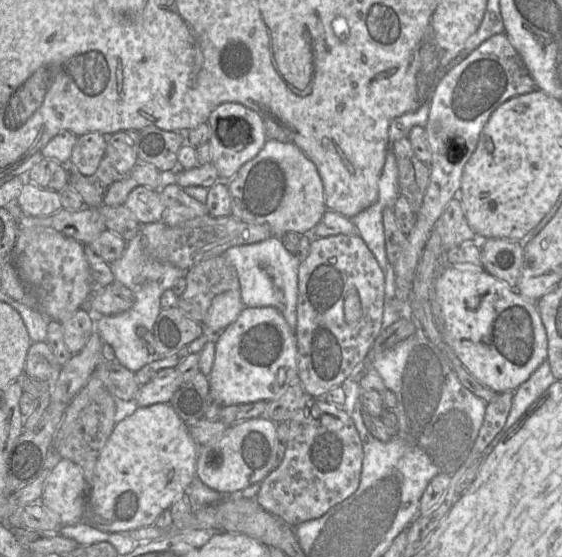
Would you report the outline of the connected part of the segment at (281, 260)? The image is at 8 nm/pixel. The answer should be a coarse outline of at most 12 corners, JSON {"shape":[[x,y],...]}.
{"shape":[[280,237],[222,253],[245,307],[278,309],[297,325],[301,261]]}

